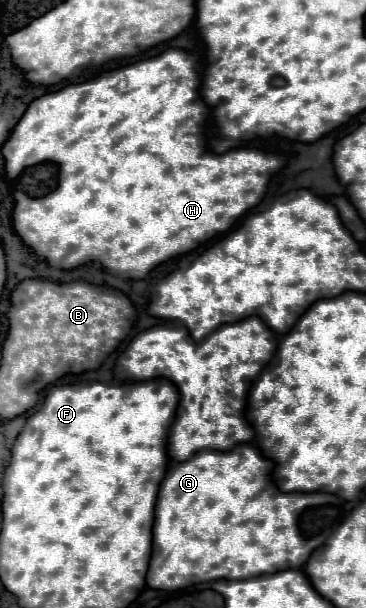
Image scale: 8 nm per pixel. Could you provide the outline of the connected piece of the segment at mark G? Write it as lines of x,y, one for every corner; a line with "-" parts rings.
256,444
236,446
234,450
228,450
228,452
226,450
202,450
184,462
176,462
172,466
172,470
166,474
166,478
160,486
160,492
158,492
156,520
154,520
154,548
152,548
148,576
146,576
148,586
156,588
156,590
180,590
180,588
186,588
192,584
220,580
220,578
244,580
244,578
252,578
252,576
260,576
260,574
274,574
274,572
288,570
288,568
302,568
308,562
310,554
320,544
326,542
326,538
330,536
330,526
334,532
334,528
346,518
346,514
348,514
348,510
344,510
346,502
330,492
290,492
290,494
282,492
272,480
272,470
274,470
274,462
270,458
266,458

